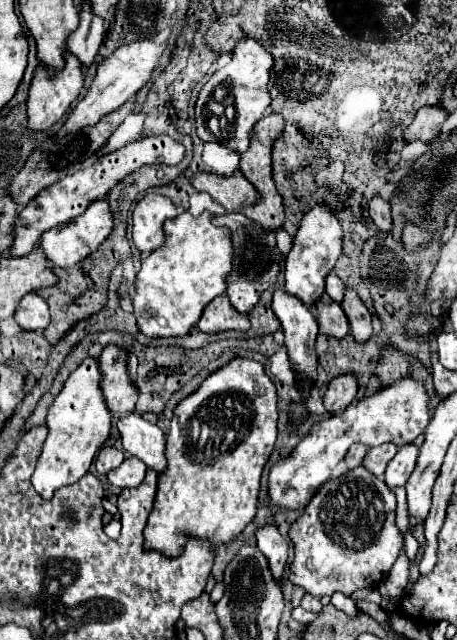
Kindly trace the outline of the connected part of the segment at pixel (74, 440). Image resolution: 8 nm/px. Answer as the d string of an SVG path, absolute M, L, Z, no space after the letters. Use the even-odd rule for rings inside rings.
M85 359L71 375L69 379L65 381L63 389L59 391L59 395L55 397L55 401L51 403L49 411L47 411L47 429L49 429L49 435L45 439L45 445L43 445L43 451L37 459L37 467L35 467L35 473L33 473L33 487L35 491L43 497L43 499L51 499L53 493L59 489L59 487L65 487L65 485L73 485L77 483L91 467L93 463L93 457L95 453L103 447L105 439L109 437L109 431L111 431L111 411L107 409L105 401L103 401L103 395L101 395L101 389L99 389L99 365L95 359Z

